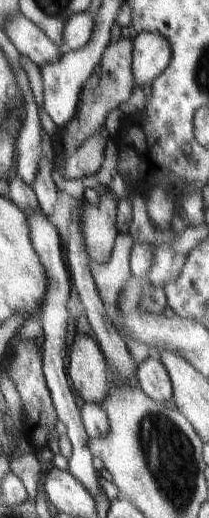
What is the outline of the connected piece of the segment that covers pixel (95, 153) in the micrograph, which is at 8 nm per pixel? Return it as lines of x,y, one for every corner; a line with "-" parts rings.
96,131
76,149
76,154
66,159
66,180
82,179
84,176
92,176
99,173
105,160
106,143
110,136
104,138
101,131

